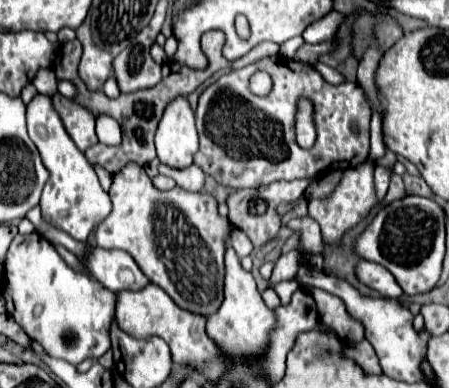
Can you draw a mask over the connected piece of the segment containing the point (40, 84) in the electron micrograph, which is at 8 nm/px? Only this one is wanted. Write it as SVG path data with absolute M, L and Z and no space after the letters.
M43 69L37 73L37 77L33 79L33 85L37 87L37 91L41 95L55 95L57 93L57 77L53 73L53 69Z

